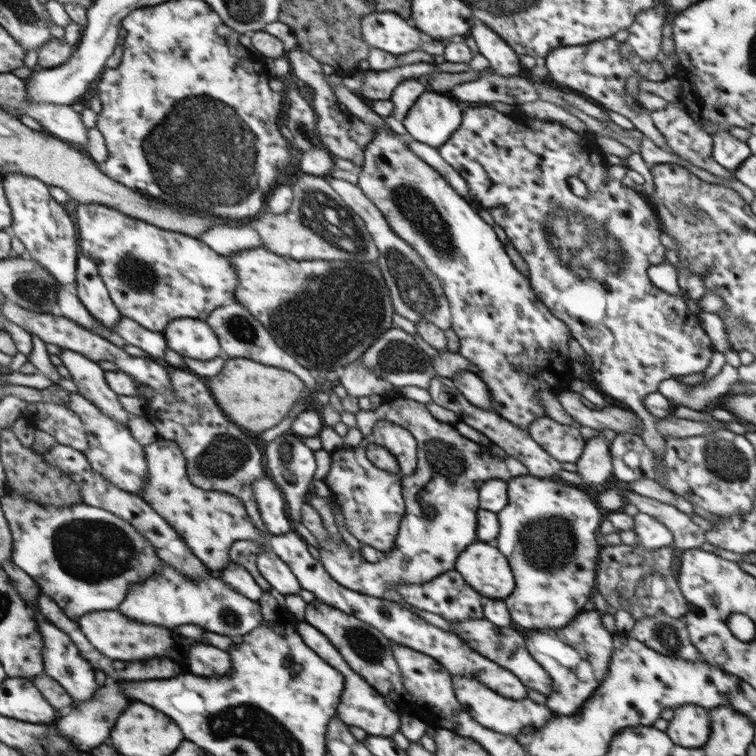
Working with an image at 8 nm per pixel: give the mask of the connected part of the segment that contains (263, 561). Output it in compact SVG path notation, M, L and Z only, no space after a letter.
M263 550L256 557L255 564L260 574L271 584L271 589L281 595L298 594L301 590L296 575L272 550Z

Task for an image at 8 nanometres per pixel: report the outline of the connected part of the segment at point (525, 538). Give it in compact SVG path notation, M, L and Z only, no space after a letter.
M530 474L508 479L507 485L507 505L497 512L500 528L496 547L508 559L515 587L503 601L516 628L565 627L577 614L592 607L602 546L598 531L604 516L582 487Z

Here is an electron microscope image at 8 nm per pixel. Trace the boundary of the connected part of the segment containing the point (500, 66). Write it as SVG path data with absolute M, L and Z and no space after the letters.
M476 22L471 28L479 53L489 60L489 66L502 77L519 77L522 65L516 51L489 26Z

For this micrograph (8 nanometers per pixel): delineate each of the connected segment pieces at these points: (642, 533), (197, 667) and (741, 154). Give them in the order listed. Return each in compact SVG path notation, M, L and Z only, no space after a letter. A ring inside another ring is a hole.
M639 512L633 519L638 545L652 551L672 544L673 534L653 516Z
M197 644L188 648L188 666L192 674L203 677L219 677L229 674L231 660L228 651L207 645Z
M726 132L712 133L713 157L728 170L736 170L750 155L751 148Z

